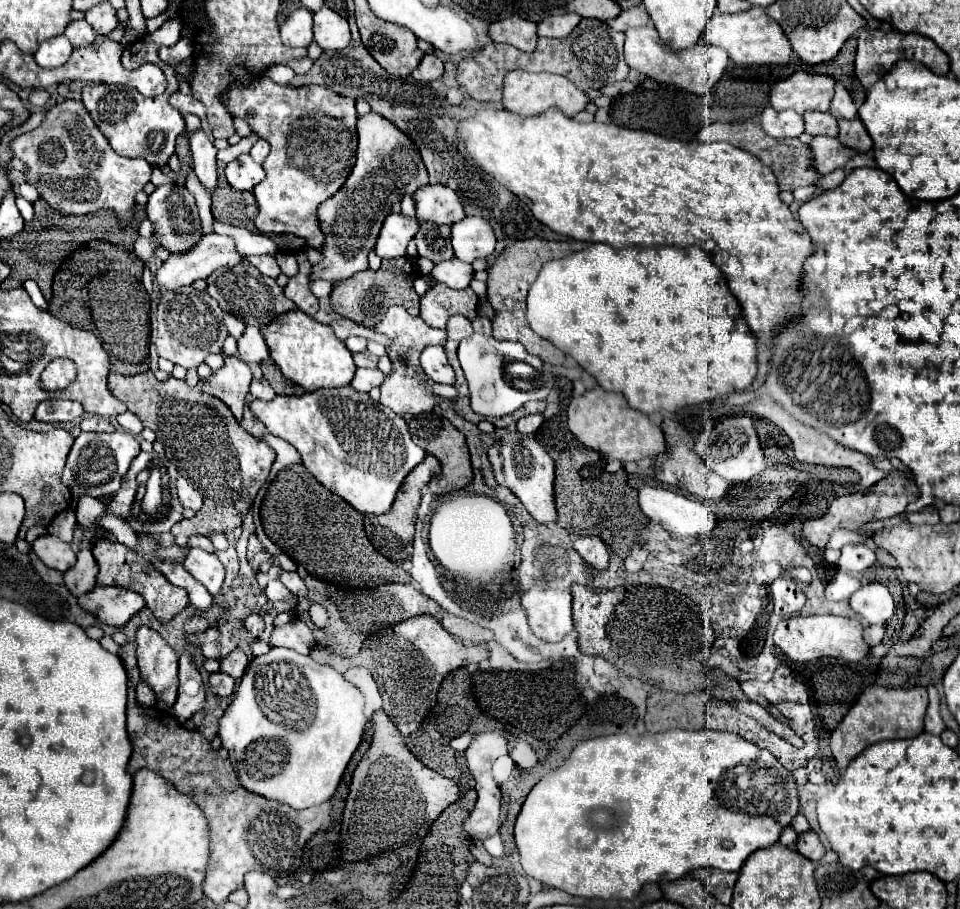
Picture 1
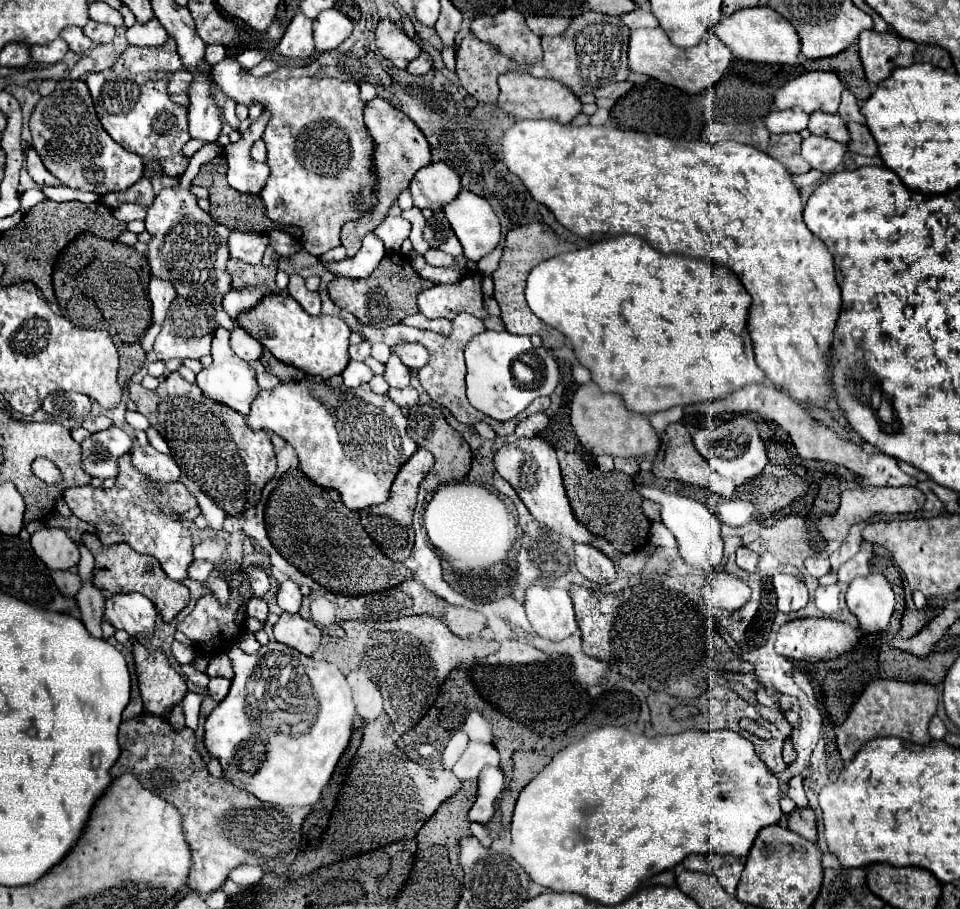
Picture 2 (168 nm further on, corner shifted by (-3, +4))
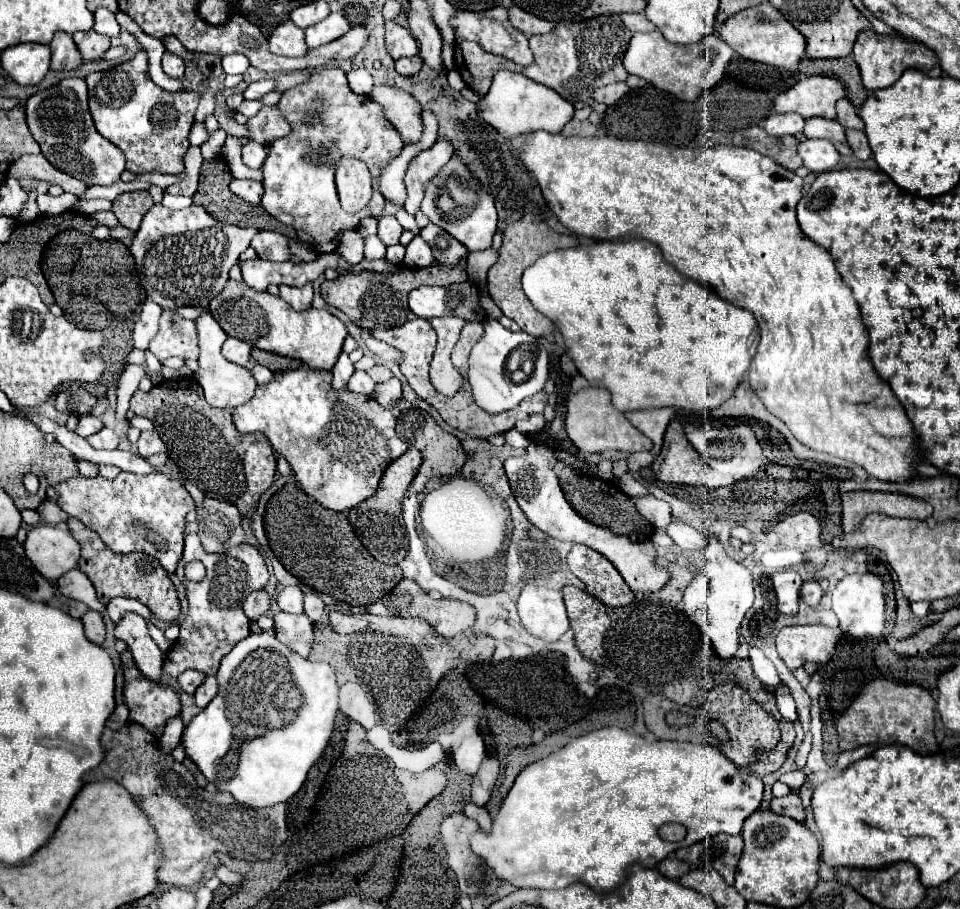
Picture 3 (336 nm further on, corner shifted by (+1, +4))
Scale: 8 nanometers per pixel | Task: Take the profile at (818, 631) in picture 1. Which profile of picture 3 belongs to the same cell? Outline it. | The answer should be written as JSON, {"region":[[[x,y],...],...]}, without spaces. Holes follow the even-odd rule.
{"region":[[[787,626],[777,636],[779,658],[791,668],[805,662],[827,664],[835,654],[841,630],[827,626]]]}

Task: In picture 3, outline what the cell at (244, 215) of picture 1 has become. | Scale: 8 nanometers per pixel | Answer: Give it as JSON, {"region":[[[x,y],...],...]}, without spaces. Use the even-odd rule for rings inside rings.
{"region":[[[213,158],[213,160],[205,160],[201,164],[201,172],[199,172],[199,188],[193,196],[193,204],[201,204],[213,218],[227,222],[227,224],[237,224],[237,226],[253,226],[257,230],[267,230],[267,212],[261,206],[253,206],[247,204],[245,200],[239,200],[239,196],[235,196],[229,190],[229,182],[233,180],[227,162],[223,158]]]}

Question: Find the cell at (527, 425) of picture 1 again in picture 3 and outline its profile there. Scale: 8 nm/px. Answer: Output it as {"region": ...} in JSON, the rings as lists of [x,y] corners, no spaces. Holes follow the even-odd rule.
{"region":[[[533,414],[533,416],[525,418],[525,420],[519,420],[515,424],[515,430],[519,430],[521,434],[533,434],[533,432],[539,432],[543,426],[545,426],[543,414]]]}

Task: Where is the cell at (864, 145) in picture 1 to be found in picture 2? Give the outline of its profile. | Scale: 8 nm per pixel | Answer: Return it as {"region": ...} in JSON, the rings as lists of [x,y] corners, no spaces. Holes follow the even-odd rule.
{"region":[[[851,122],[851,124],[847,124],[847,128],[849,128],[849,136],[851,136],[851,140],[847,142],[847,148],[851,154],[863,154],[863,156],[877,154],[877,142],[865,124]]]}

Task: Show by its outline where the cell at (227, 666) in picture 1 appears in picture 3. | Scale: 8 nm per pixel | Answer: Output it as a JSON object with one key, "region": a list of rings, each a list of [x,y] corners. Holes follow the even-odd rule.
{"region":[[[185,670],[185,672],[177,678],[177,682],[179,682],[179,686],[181,686],[183,692],[187,692],[187,694],[193,696],[193,692],[197,690],[197,686],[201,684],[203,678],[205,678],[205,674],[201,674],[201,672],[197,672],[197,670]]]}

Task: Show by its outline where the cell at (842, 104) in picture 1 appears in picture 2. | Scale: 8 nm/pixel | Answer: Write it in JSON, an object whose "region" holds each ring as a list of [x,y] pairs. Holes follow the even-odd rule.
{"region":[[[845,90],[843,94],[841,94],[841,104],[839,104],[839,112],[837,112],[845,122],[863,122],[865,118],[863,118],[863,114],[859,112],[859,104],[857,104],[857,100],[855,100],[855,96],[849,92],[849,90]]]}

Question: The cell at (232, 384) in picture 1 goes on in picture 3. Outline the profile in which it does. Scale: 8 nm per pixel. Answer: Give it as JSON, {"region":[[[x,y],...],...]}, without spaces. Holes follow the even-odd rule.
{"region":[[[203,312],[201,316],[195,318],[195,328],[197,328],[197,336],[199,336],[199,348],[201,348],[199,372],[195,374],[195,380],[203,386],[207,402],[215,408],[233,410],[233,408],[245,404],[247,400],[251,400],[255,386],[257,386],[255,380],[251,378],[251,372],[243,366],[237,366],[237,364],[231,364],[229,360],[223,360],[221,346],[227,340],[227,334],[219,328],[219,324],[215,324],[215,320],[209,312]]]}

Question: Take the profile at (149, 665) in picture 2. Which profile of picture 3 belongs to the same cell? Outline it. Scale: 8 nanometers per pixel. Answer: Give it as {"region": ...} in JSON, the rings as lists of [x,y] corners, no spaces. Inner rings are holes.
{"region":[[[125,650],[121,654],[121,662],[123,662],[123,674],[125,674],[125,688],[123,688],[123,700],[129,708],[129,722],[137,722],[141,726],[145,726],[157,740],[163,734],[163,728],[167,724],[167,720],[179,716],[181,704],[179,704],[179,696],[177,692],[173,692],[169,686],[165,684],[151,684],[151,680],[147,680],[137,666],[133,664],[131,652]]]}

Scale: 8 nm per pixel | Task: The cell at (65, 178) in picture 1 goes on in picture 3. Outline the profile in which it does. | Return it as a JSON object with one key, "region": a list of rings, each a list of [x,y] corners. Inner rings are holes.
{"region":[[[65,78],[57,86],[37,92],[25,104],[27,126],[35,142],[41,146],[43,156],[59,170],[83,180],[87,186],[109,186],[119,182],[125,170],[123,152],[105,140],[93,126],[87,108],[87,84],[81,78]]]}

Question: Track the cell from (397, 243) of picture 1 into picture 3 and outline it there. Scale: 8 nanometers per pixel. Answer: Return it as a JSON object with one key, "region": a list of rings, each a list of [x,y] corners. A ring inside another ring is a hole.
{"region":[[[381,216],[379,218],[379,238],[383,240],[383,244],[387,244],[387,246],[399,244],[401,232],[403,232],[403,228],[395,220],[395,216]]]}

